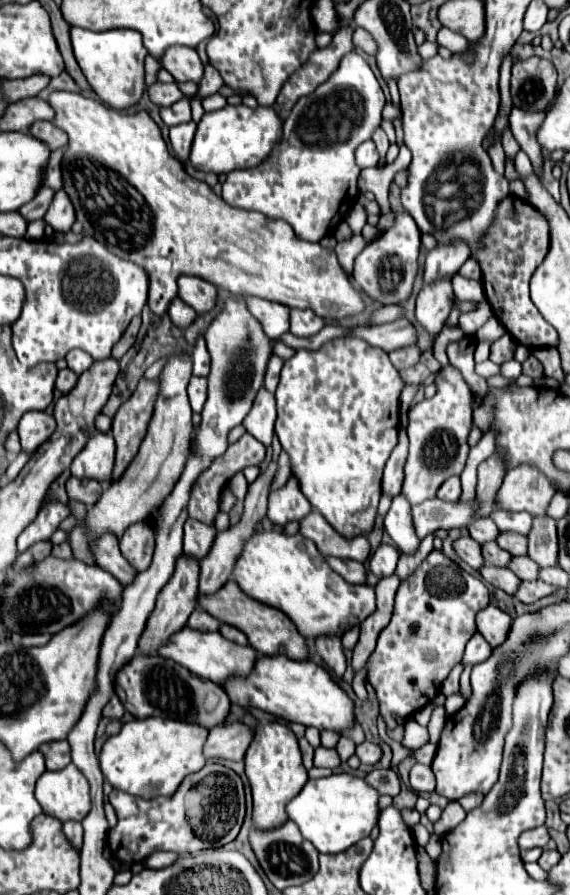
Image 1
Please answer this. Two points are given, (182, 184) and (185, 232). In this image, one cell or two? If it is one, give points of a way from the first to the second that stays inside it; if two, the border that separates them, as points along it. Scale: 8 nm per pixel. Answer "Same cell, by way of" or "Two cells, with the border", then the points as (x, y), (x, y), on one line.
Same cell, by way of (192, 226)

